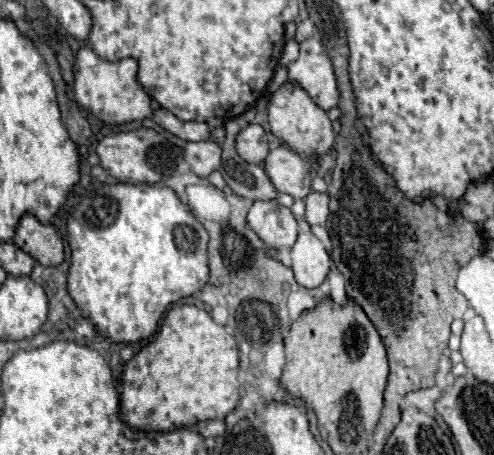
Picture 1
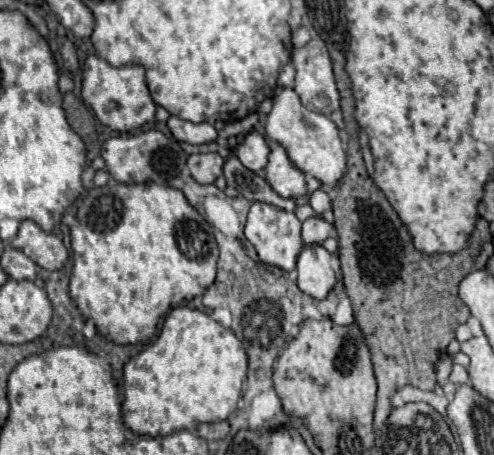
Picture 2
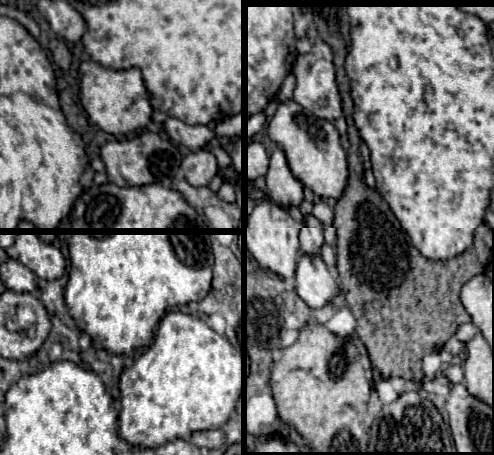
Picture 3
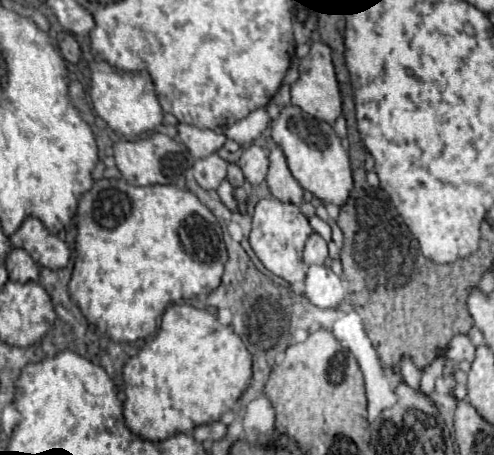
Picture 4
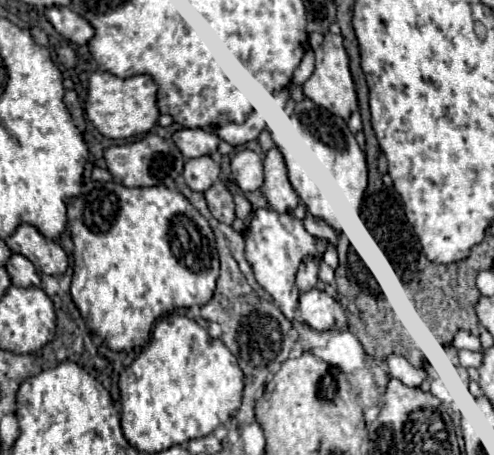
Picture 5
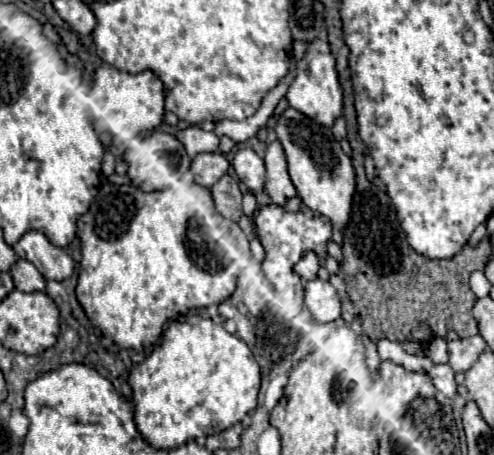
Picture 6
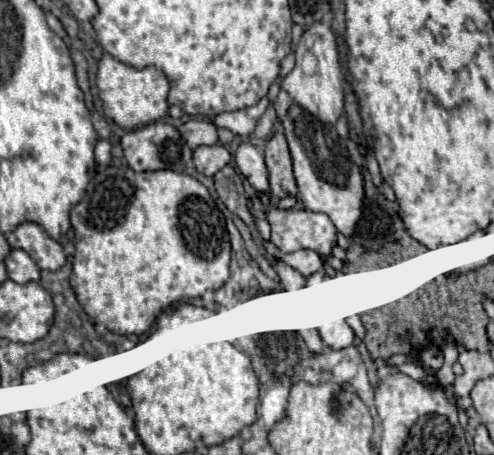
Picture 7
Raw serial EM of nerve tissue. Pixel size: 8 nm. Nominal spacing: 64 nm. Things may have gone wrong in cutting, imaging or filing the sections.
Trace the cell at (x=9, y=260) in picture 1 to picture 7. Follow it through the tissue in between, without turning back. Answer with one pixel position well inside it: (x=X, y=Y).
(x=21, y=268)

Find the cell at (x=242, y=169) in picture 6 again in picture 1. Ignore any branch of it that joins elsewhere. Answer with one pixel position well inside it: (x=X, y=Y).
(x=252, y=141)

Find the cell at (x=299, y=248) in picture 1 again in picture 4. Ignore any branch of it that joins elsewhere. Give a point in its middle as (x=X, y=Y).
(x=324, y=288)

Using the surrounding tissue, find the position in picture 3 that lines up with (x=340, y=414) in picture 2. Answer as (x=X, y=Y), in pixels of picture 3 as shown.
(x=335, y=412)

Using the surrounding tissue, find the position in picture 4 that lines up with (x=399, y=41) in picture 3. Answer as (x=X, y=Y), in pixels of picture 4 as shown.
(x=399, y=35)

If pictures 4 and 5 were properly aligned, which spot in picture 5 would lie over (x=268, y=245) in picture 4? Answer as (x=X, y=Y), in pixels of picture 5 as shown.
(x=259, y=256)

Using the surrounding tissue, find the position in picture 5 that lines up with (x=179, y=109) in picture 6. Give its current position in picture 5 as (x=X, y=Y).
(x=178, y=114)

